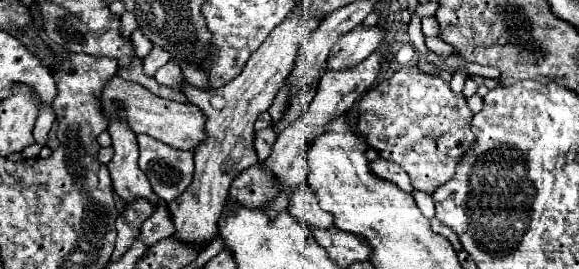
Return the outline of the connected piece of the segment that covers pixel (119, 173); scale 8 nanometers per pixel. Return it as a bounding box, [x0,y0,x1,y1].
[107,118,159,204]

